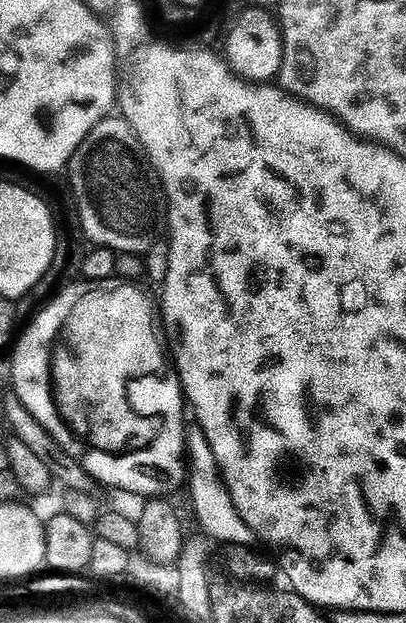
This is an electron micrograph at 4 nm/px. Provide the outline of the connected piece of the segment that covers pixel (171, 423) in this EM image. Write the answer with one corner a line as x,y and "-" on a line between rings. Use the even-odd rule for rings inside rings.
184,396
172,398
168,404
170,416
164,416
158,432
140,446
124,446
120,450
106,450
92,440
74,440
86,452
102,454
102,483
103,487
115,486
126,494
143,494
143,499
157,499
159,496
170,496
173,490
178,490
188,482
188,455
186,452
186,431
188,421
188,403
-
180,400
180,404
174,404
-
108,462
108,468
106,468

